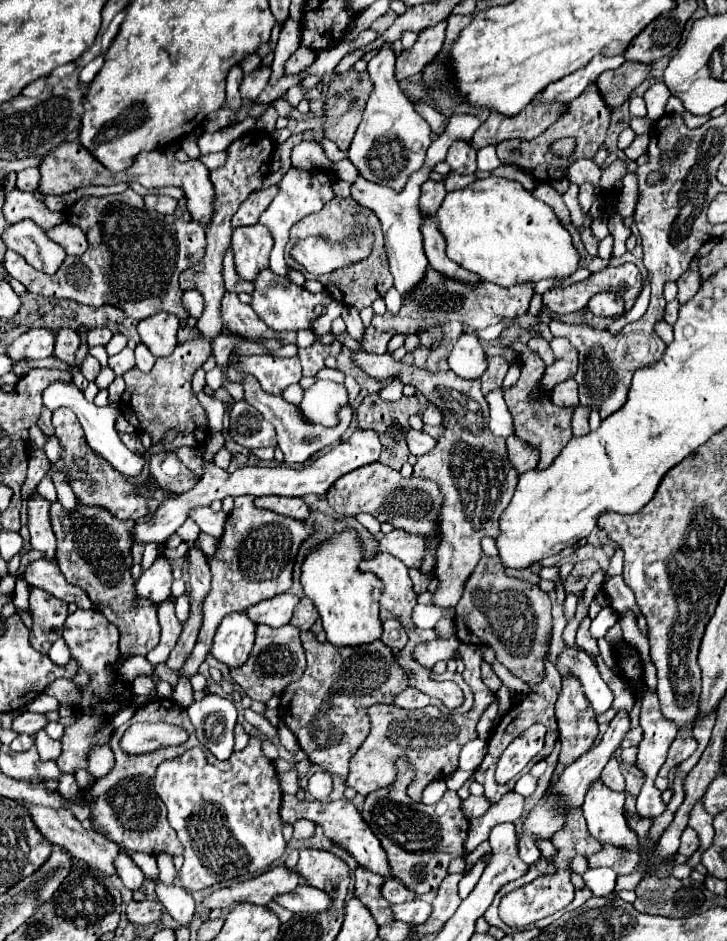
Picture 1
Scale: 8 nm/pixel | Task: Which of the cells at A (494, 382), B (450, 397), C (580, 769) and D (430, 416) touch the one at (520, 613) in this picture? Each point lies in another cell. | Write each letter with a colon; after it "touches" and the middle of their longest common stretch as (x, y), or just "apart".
A: apart
B: touches (466, 580)
C: apart
D: apart

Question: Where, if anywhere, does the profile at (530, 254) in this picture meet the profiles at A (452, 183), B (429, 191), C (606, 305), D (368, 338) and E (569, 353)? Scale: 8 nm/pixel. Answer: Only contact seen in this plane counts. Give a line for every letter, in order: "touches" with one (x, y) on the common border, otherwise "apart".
A: touches (464, 186)
B: touches (441, 203)
C: apart
D: touches (507, 287)
E: apart

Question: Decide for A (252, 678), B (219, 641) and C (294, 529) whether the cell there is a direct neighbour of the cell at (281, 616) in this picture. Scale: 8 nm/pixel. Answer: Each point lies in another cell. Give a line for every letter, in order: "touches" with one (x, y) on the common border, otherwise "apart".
A: touches (274, 627)
B: touches (249, 618)
C: touches (265, 599)

